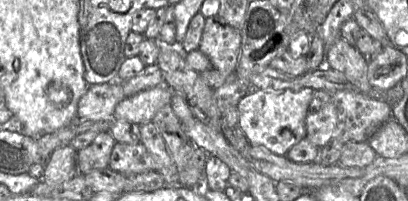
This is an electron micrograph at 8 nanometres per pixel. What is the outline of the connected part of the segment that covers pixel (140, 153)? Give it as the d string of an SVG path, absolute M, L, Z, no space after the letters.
M116 142L110 156L109 168L124 175L156 170L156 163L143 143L136 145Z

